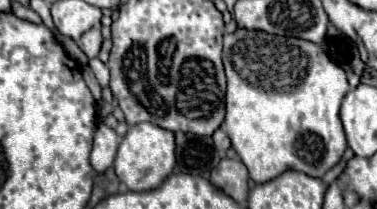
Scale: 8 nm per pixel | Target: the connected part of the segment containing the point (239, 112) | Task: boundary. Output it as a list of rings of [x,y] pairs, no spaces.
[[[238,28],[234,34],[224,36],[222,60],[228,78],[226,120],[222,128],[256,184],[270,182],[286,170],[298,170],[312,178],[322,178],[340,162],[348,148],[340,122],[340,104],[350,86],[346,72],[336,66],[320,46],[300,38]]]

